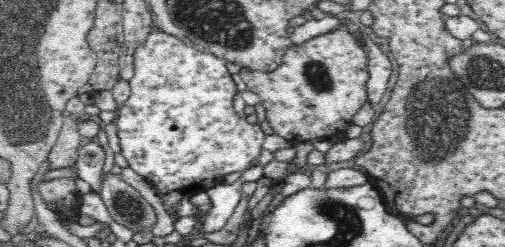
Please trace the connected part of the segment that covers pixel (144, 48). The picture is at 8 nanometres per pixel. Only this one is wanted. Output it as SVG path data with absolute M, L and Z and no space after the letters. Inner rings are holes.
M155 29L145 38L144 44L141 44L140 48L136 50L134 54L134 74L129 80L131 86L131 93L128 100L119 107L116 111L116 128L118 129L119 146L122 156L126 159L128 166L144 177L147 181L150 181L156 191L161 196L162 205L166 209L166 212L170 215L170 218L175 226L175 222L180 218L177 214L177 206L179 202L185 197L190 197L194 194L200 193L205 189L210 189L212 186L219 183L220 180L226 174L232 174L232 172L242 172L246 170L253 160L258 158L260 150L262 150L262 142L264 142L264 131L256 123L247 123L245 117L236 112L232 105L232 96L236 94L236 84L232 81L231 72L226 68L227 62L224 59L219 59L214 54L207 53L204 50L199 50L196 47L192 47L185 41L181 41L177 37L168 35L168 33L159 32Z

